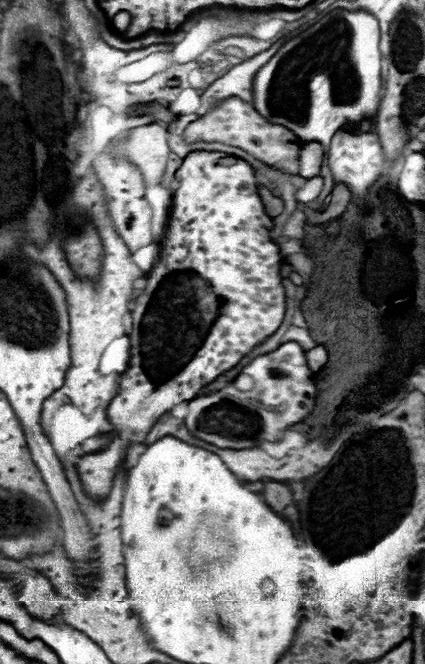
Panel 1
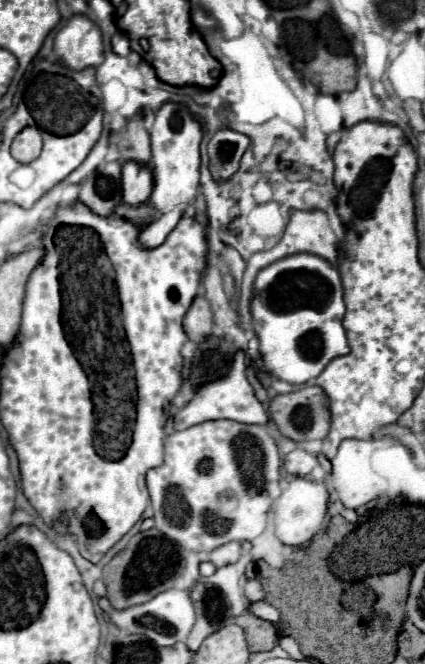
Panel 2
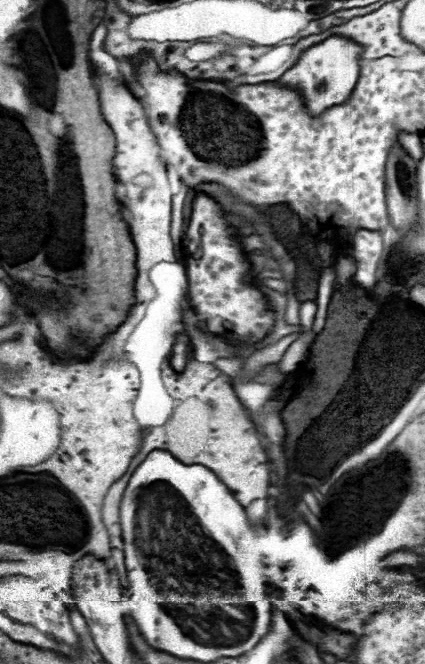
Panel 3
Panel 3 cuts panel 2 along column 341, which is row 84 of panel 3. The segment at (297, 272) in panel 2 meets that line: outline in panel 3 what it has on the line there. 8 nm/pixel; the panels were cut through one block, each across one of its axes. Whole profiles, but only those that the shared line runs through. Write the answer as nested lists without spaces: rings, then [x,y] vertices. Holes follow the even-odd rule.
[[[330,36],[320,44],[314,44],[308,50],[304,50],[298,62],[290,70],[286,70],[278,78],[278,82],[282,86],[298,90],[304,98],[304,106],[308,114],[320,116],[324,110],[342,104],[350,98],[360,76],[360,60],[362,60],[360,54],[362,54],[362,46],[356,44],[354,40],[348,40],[344,36]]]

